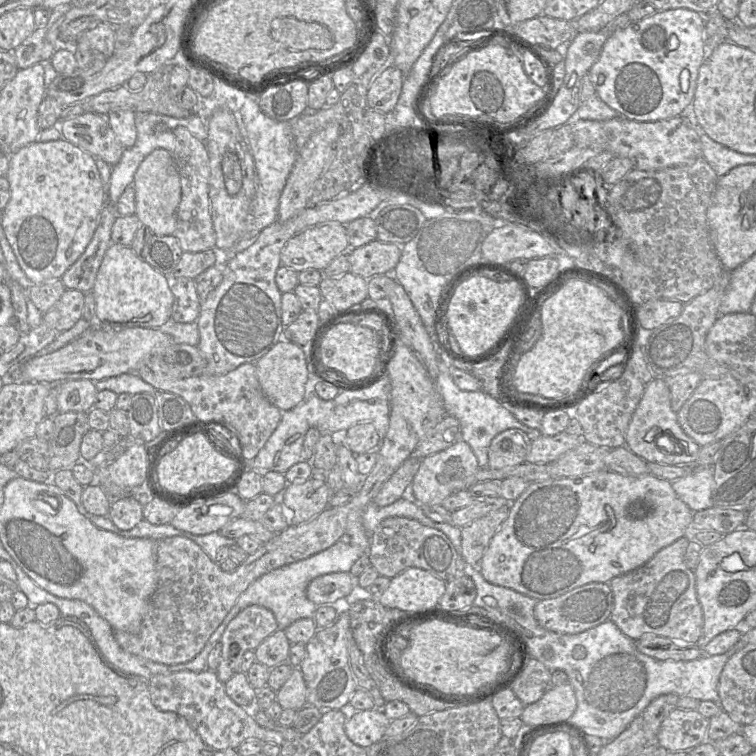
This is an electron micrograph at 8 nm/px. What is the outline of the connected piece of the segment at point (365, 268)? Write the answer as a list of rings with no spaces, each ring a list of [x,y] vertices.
[[[377,239],[355,249],[349,249],[350,272],[364,279],[392,274],[401,257],[401,246]]]

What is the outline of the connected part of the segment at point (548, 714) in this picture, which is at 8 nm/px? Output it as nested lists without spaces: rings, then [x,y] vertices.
[[[569,682],[550,686],[536,702],[525,705],[520,716],[525,727],[566,721],[577,707],[576,695]]]

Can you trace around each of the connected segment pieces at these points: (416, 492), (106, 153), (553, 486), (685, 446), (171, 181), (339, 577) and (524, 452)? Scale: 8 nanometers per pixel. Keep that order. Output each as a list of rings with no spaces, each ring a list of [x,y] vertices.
[[[460,440],[442,451],[421,459],[411,484],[411,496],[420,505],[441,505],[450,495],[468,490],[476,484],[475,474],[478,470],[478,461],[471,447]]]
[[[85,111],[81,115],[61,120],[58,124],[63,139],[101,158],[107,164],[116,165],[124,148],[118,142],[106,115]]]
[[[601,470],[578,477],[550,478],[545,481],[531,482],[514,502],[510,502],[508,517],[492,537],[479,562],[479,570],[483,578],[490,584],[513,589],[537,600],[556,598],[588,583],[609,583],[613,578],[641,567],[658,551],[681,537],[685,536],[690,541],[693,539],[689,533],[689,524],[692,521],[692,516],[693,512],[677,496],[671,486],[671,482],[659,479],[649,473],[644,476],[633,477],[620,475],[611,470]]]
[[[653,378],[644,393],[629,423],[625,445],[646,462],[678,465],[696,464],[700,445],[689,437],[678,423],[677,413],[671,408],[671,393],[663,378]]]
[[[158,148],[140,163],[134,175],[135,215],[154,235],[172,235],[176,229],[177,208],[181,198],[180,178],[170,152]]]
[[[350,572],[330,573],[313,579],[306,589],[306,596],[317,606],[345,605],[345,599],[353,587],[354,577]]]
[[[510,428],[497,434],[488,450],[488,467],[501,469],[527,461],[532,440],[522,430]]]

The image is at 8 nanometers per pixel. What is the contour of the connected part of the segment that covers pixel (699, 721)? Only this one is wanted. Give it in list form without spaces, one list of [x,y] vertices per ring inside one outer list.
[[[673,709],[662,721],[656,743],[668,752],[690,751],[707,740],[709,719],[697,710]]]

